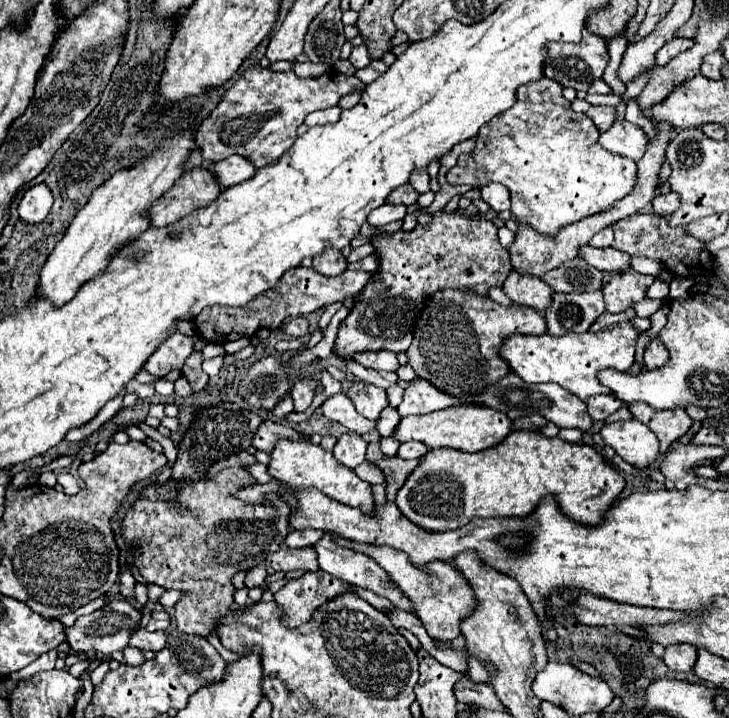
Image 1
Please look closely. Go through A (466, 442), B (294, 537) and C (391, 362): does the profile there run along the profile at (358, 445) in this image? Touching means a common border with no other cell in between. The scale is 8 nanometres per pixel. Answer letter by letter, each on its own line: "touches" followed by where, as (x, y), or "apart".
A: apart
B: apart
C: apart

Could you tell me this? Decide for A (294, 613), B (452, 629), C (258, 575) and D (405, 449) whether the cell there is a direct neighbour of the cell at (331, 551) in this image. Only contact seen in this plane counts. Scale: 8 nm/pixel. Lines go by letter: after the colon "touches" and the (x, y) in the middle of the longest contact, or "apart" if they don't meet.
A: touches (336, 577)
B: touches (379, 566)
C: apart
D: apart

